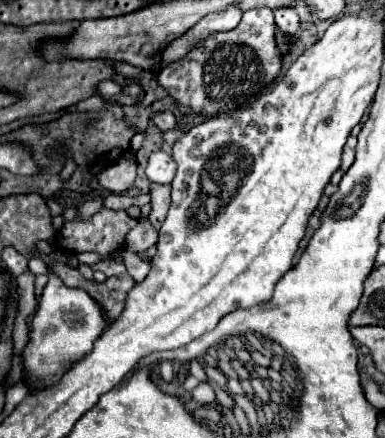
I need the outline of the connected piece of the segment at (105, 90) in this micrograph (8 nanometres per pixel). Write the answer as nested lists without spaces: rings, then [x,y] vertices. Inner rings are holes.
[[[127,79],[122,80],[121,83],[114,83],[111,80],[106,80],[100,83],[98,86],[98,92],[103,98],[114,96],[119,94],[126,84]]]

